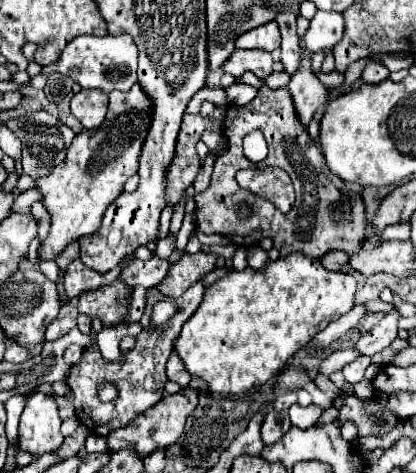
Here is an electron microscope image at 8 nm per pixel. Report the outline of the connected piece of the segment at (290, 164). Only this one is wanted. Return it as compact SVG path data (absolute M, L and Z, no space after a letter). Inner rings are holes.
M261 87L257 91L257 97L239 107L229 105L223 131L227 137L225 151L217 157L215 169L211 175L211 185L205 193L195 195L199 217L197 217L197 229L205 235L223 235L231 239L237 247L251 247L259 239L273 239L273 247L281 253L281 257L289 253L305 253L307 257L321 259L323 255L331 251L345 251L347 255L353 255L359 251L363 239L365 239L365 203L361 197L349 199L335 183L333 173L327 169L323 153L319 145L309 137L307 127L297 121L297 111L293 109L293 97L287 87L281 89L269 89ZM249 131L263 131L265 141L269 145L269 155L255 167L281 167L283 171L291 173L291 181L295 185L297 201L295 209L289 213L281 213L273 207L273 203L265 201L263 197L257 197L255 193L249 193L241 189L235 181L235 173L239 169L249 167L251 161L245 159L241 141ZM241 203L251 203L253 215L249 219L237 219L235 211Z

